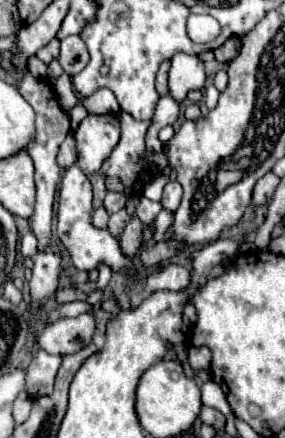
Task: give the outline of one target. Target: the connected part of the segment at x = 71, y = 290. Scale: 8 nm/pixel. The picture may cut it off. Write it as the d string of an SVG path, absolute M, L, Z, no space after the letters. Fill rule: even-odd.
M66 287L66 289L60 289L56 293L56 299L58 299L58 303L70 303L76 299L84 299L84 293L78 291L76 287Z

